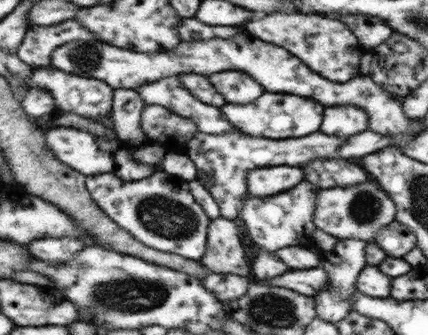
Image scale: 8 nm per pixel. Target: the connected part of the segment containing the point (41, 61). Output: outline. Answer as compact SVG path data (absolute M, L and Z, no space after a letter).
M73 18L53 26L31 26L24 34L16 55L32 68L52 66L52 52L61 44L71 41L101 41Z

